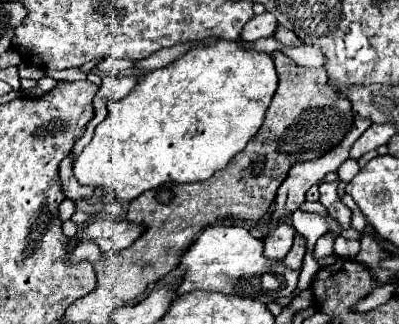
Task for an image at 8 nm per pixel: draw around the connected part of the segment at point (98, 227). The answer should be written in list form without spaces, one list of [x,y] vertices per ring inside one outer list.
[[[102,219],[90,223],[80,235],[80,241],[92,241],[106,253],[106,251],[120,251],[130,247],[140,237],[140,233],[142,227],[130,221]]]

